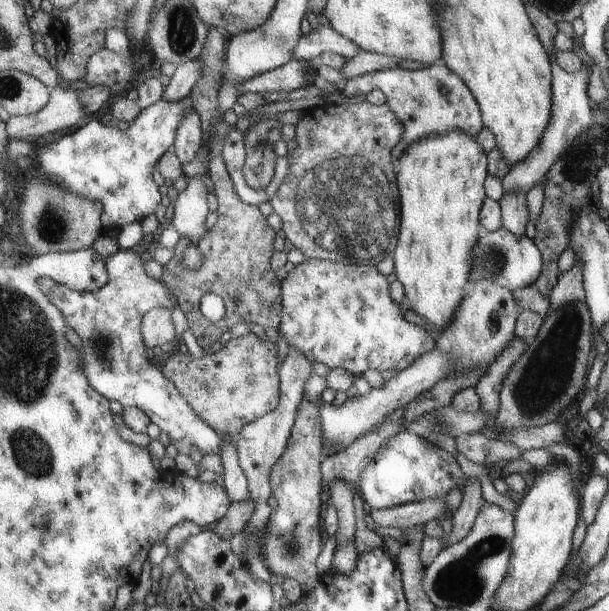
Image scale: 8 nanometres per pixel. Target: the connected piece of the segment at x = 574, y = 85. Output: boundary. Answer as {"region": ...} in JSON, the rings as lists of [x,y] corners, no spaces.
{"region":[[[553,52],[549,54],[548,62],[550,63],[551,75],[550,121],[548,121],[546,131],[544,131],[538,147],[532,149],[526,159],[511,165],[508,172],[502,177],[503,193],[510,190],[528,192],[530,187],[545,177],[546,170],[557,160],[557,157],[562,152],[566,151],[570,142],[587,129],[590,129],[592,125],[592,105],[590,105],[586,95],[587,78],[590,74],[588,65],[585,65],[585,69],[579,69],[579,72],[569,74],[558,67]]]}

